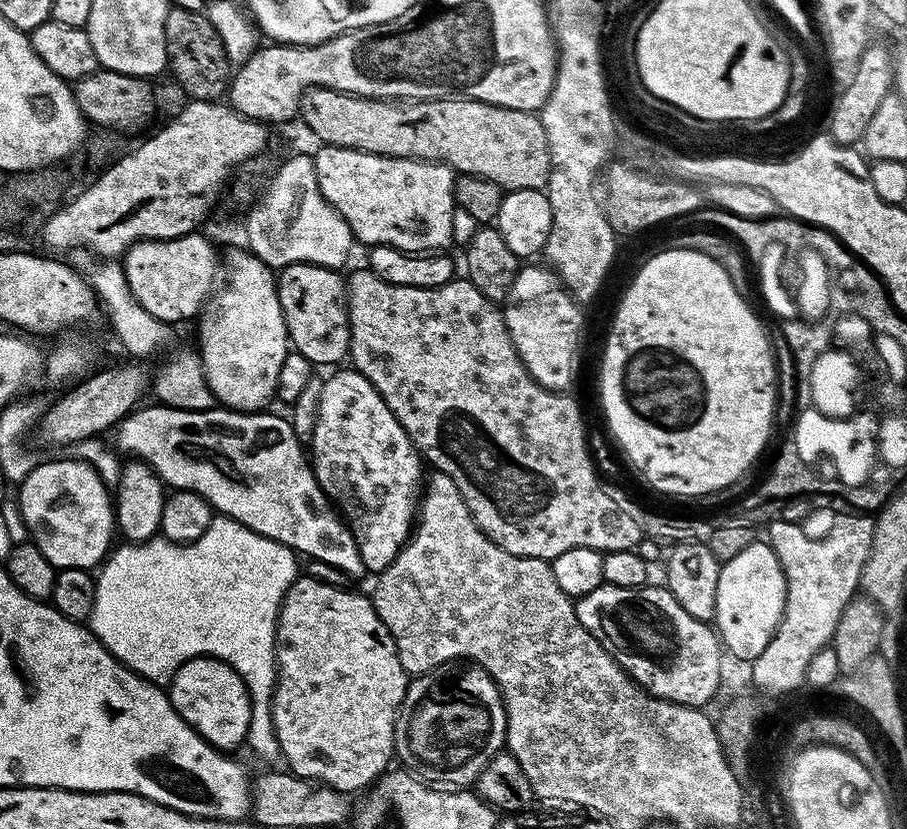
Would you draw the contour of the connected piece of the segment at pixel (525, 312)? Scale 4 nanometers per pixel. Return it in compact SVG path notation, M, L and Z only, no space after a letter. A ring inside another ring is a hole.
M547 266L541 268L521 267L514 278L514 286L510 286L510 294L503 301L502 311L508 327L510 338L514 342L520 361L526 370L543 388L563 393L572 384L576 371L580 368L580 327L584 324L584 316L580 313L581 305L573 300L572 293L560 282L559 276Z

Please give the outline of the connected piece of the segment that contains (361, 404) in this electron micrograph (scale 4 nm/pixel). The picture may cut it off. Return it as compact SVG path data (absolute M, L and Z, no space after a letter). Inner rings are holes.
M337 369L336 374L324 380L317 422L310 443L310 452L312 449L314 454L311 452L312 467L319 485L345 516L356 538L365 569L369 573L372 571L373 574L379 574L392 565L413 531L418 516L418 501L422 496L422 457L376 387L357 369L342 369Z

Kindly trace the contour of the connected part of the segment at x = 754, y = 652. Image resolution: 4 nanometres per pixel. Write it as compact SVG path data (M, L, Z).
M752 543L736 558L721 563L714 628L720 643L733 657L753 661L766 650L784 616L787 578L775 547L771 543Z

